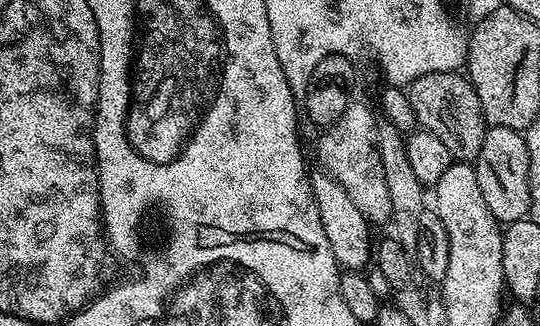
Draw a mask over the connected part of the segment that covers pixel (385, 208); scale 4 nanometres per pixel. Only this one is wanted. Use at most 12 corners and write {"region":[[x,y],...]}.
{"region":[[351,102],[318,140],[319,165],[367,220],[392,214],[378,120]]}

